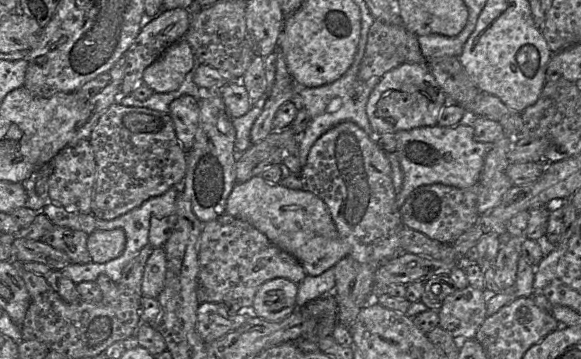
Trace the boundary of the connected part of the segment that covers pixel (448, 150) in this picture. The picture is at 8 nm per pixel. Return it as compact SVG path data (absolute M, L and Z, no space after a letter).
M461 122L454 127L438 124L394 134L398 144L396 154L403 170L402 189L396 194L395 200L397 210L400 211L412 192L423 185L441 183L457 188L469 188L478 184L490 144L477 142L472 126Z

